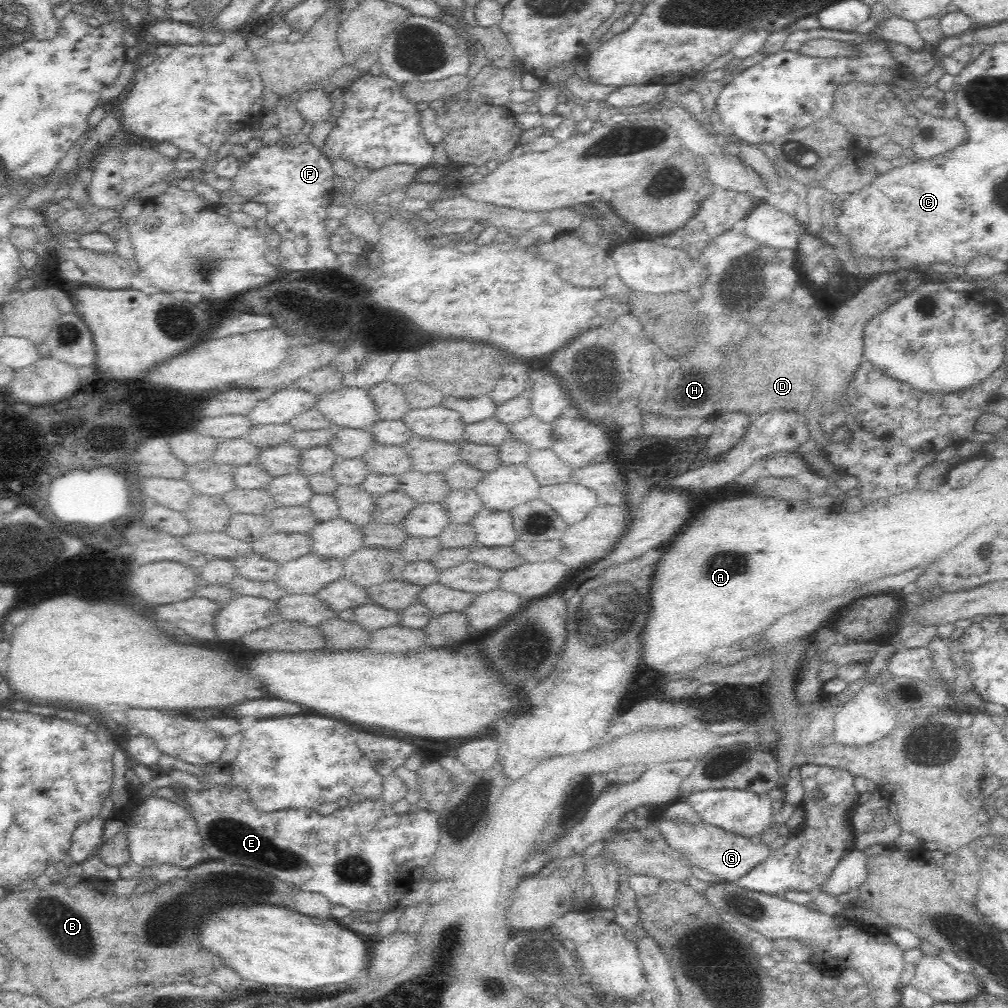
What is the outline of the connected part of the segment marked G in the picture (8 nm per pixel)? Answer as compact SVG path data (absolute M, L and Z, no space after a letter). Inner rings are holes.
M664 820L658 822L664 840L674 850L678 851L690 865L710 873L725 883L738 883L748 872L766 860L771 850L768 845L757 839L746 838L706 823L690 825L678 821Z

